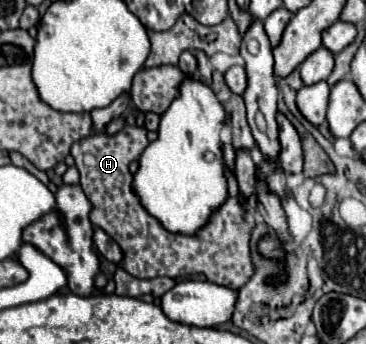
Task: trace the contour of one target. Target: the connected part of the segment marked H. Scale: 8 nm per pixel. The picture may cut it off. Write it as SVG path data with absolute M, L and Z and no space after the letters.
M125 126L115 136L95 132L71 146L71 156L75 158L75 166L81 174L81 188L93 206L89 214L91 224L105 230L121 246L123 258L117 266L135 278L183 278L203 274L215 284L239 290L241 284L247 284L249 276L255 272L249 240L255 228L257 194L249 196L249 200L241 204L237 200L237 180L225 166L229 200L225 200L225 204L213 212L209 224L205 224L205 228L199 228L193 236L173 234L165 230L157 218L145 212L139 196L133 192L133 176L129 172L129 164L133 160L139 160L147 144L149 140L143 126Z

